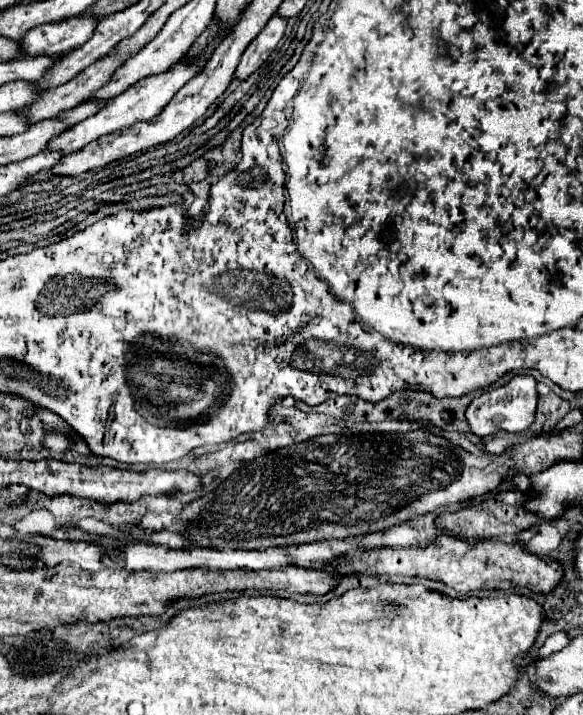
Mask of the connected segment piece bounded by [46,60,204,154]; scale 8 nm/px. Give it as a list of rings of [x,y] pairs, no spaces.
[[[196,60],[196,64],[192,66],[184,66],[182,62],[174,64],[170,70],[158,74],[158,76],[148,76],[140,82],[136,82],[134,86],[130,86],[126,92],[122,92],[120,96],[108,100],[108,106],[104,106],[104,110],[98,110],[92,118],[86,118],[84,122],[78,122],[76,126],[72,126],[72,130],[66,130],[64,134],[60,134],[60,138],[54,138],[52,142],[48,142],[46,150],[60,150],[60,154],[72,154],[80,148],[84,148],[86,144],[90,144],[92,140],[110,134],[110,132],[118,132],[124,130],[126,126],[132,126],[134,122],[142,122],[142,120],[150,120],[156,114],[162,112],[162,108],[170,102],[170,98],[190,80],[198,74],[198,70],[204,66],[204,60]]]

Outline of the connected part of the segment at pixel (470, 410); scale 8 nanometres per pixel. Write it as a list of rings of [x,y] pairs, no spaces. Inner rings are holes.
[[[522,374],[514,376],[508,384],[500,388],[490,388],[478,394],[466,408],[466,420],[476,436],[488,436],[496,432],[522,432],[534,422],[536,406],[538,406],[536,380],[528,374]]]

